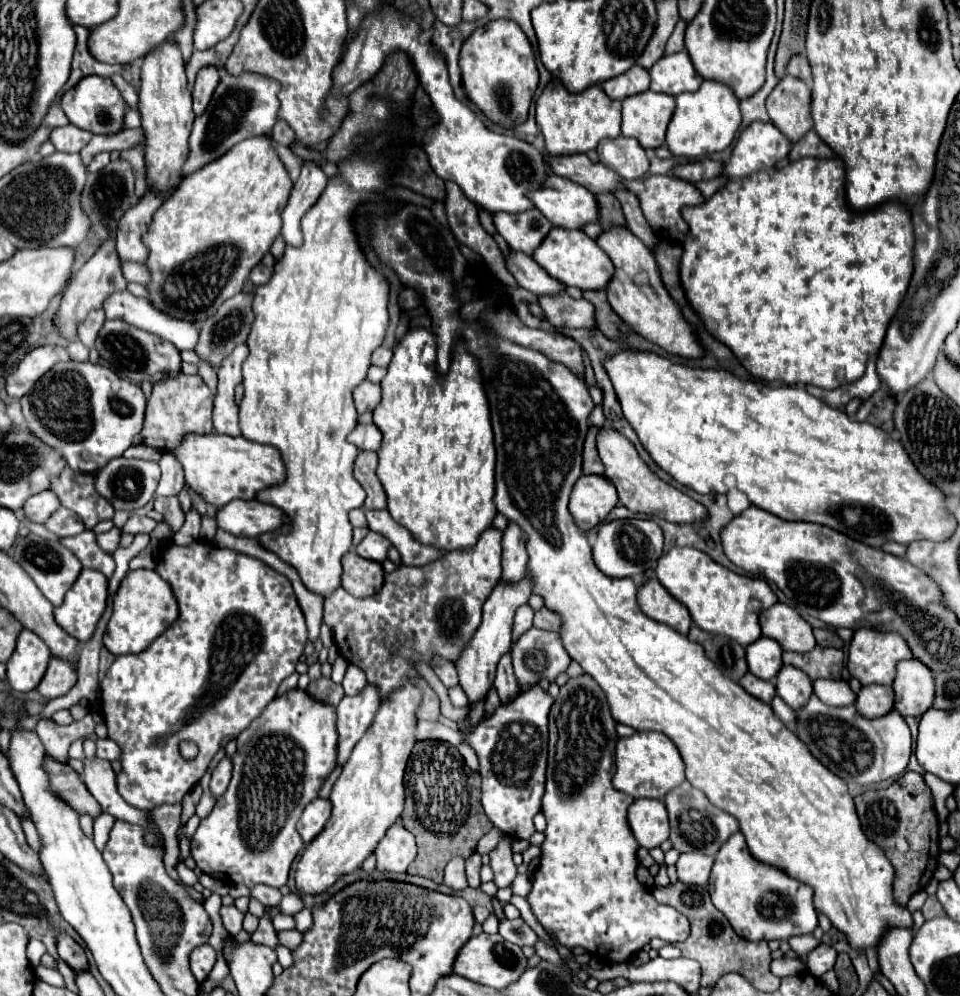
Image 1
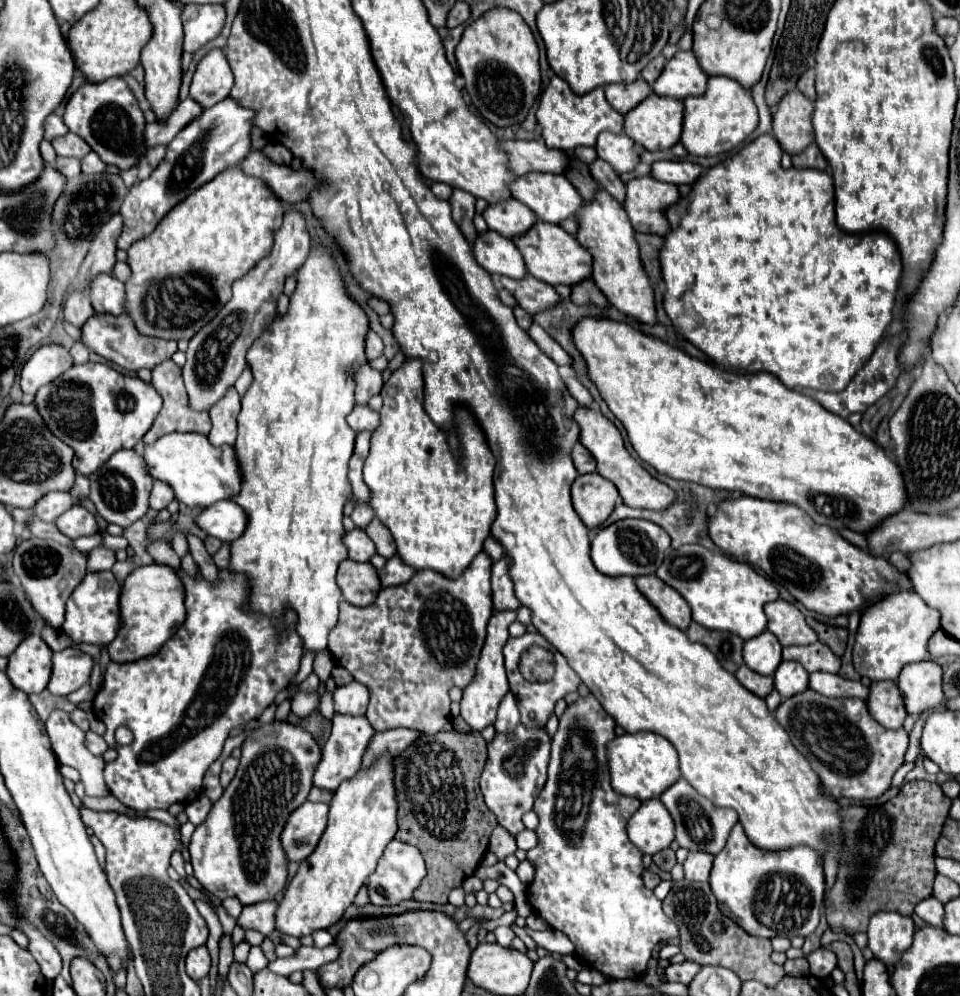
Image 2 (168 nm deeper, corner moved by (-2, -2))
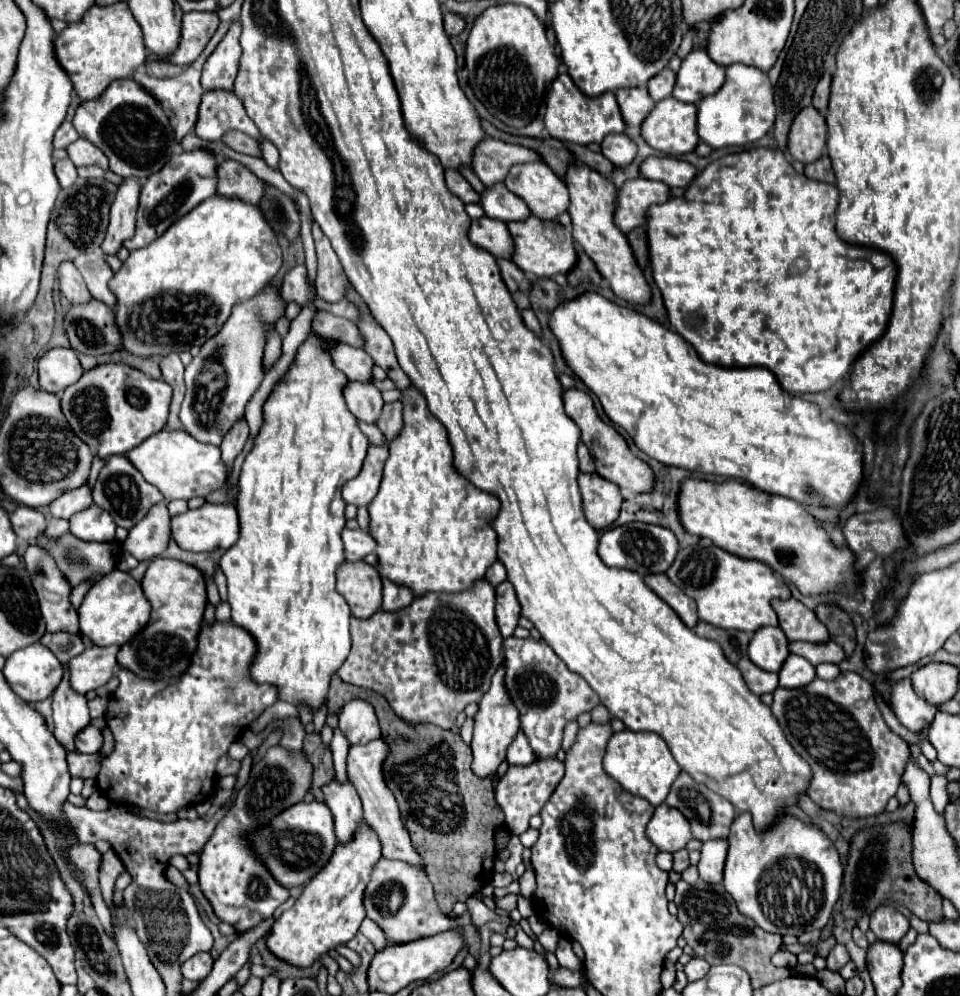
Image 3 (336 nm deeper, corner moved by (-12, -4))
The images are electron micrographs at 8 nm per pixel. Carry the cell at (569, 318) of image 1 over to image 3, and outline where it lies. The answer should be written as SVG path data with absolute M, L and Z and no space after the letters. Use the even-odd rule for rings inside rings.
M496 259L496 261L500 267L500 275L512 293L514 291L524 291L524 293L530 291L530 279L526 279L524 273L520 269L516 269L516 265L512 261L508 261L508 259Z

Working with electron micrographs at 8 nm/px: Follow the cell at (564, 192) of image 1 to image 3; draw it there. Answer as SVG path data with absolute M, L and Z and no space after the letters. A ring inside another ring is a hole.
M542 161L512 165L504 185L524 199L532 215L540 219L556 219L570 203L564 181Z

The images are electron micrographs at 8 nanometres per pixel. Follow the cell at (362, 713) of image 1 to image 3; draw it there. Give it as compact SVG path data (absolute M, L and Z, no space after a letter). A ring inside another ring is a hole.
M332 781L324 787L326 805L332 811L334 825L336 825L336 839L338 843L348 843L356 835L362 819L362 805L356 789L350 783L340 785Z

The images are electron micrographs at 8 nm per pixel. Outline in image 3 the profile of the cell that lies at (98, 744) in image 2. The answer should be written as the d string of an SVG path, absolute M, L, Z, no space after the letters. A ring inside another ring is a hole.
M92 723L84 727L76 737L76 747L80 753L98 753L102 747L102 733Z

